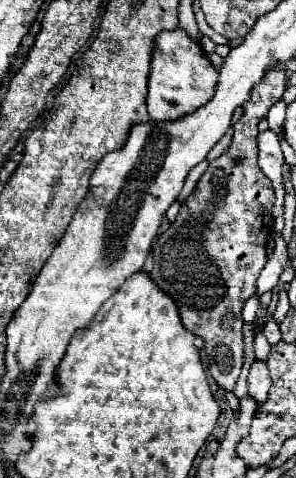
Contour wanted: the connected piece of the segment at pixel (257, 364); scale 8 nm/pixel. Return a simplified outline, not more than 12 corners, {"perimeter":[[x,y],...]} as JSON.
{"perimeter":[[254,361],[248,377],[248,393],[266,401],[270,373],[266,361]]}

